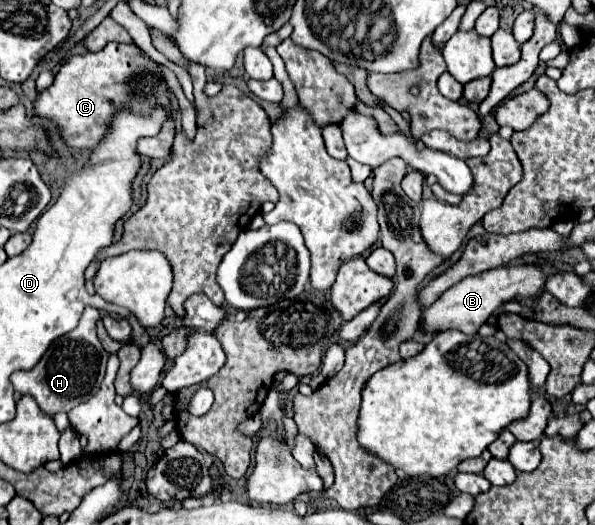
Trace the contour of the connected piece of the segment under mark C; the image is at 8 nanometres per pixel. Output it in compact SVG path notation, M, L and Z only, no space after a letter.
M109 42L99 52L85 52L71 56L55 74L55 80L49 88L37 94L35 112L39 116L51 118L61 130L69 146L75 148L93 148L101 144L111 130L111 120L121 108L129 108L141 114L151 114L157 108L165 108L167 118L157 136L139 138L137 154L143 158L161 158L165 160L171 152L175 136L175 118L171 106L171 90L161 78L161 64L151 60L137 44L127 42Z

